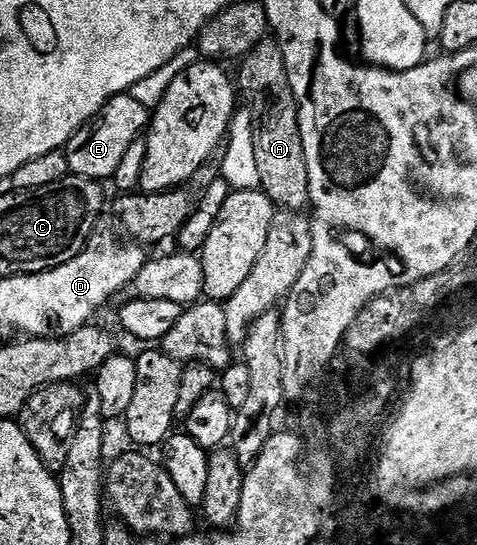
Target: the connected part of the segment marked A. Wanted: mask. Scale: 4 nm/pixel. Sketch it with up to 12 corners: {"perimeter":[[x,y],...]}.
{"perimeter":[[275,39],[239,61],[260,188],[310,204],[298,102]]}

